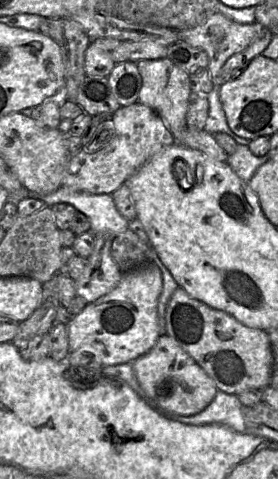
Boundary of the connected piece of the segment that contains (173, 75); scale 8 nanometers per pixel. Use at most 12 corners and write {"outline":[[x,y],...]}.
{"outline":[[170,59],[140,60],[138,102],[182,142],[189,74]]}

